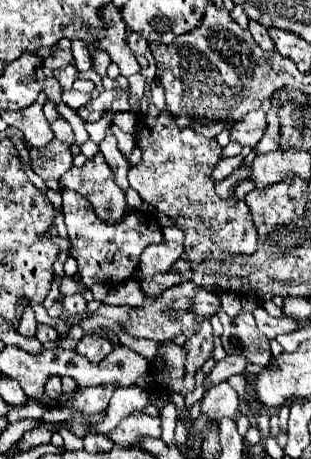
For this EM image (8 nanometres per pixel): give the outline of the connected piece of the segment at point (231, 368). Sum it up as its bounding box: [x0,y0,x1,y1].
[205,355,247,389]

